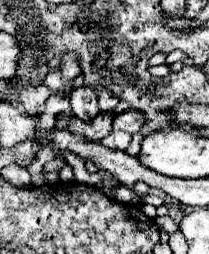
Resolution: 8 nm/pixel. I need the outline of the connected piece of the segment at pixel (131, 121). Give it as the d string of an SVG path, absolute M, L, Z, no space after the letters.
M123 111L121 115L115 117L113 129L115 129L115 131L125 131L125 133L131 133L131 135L133 135L133 133L141 131L143 123L145 123L145 117L143 117L143 115L131 115L131 113Z

